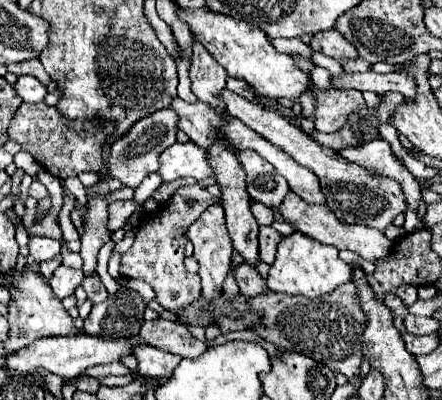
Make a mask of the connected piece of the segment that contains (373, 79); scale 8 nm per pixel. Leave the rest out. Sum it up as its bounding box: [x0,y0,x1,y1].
[331,70,415,98]

